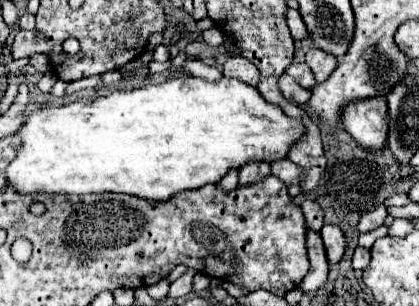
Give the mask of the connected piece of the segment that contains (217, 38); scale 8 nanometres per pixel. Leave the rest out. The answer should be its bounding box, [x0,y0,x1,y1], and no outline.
[201,27,223,47]

